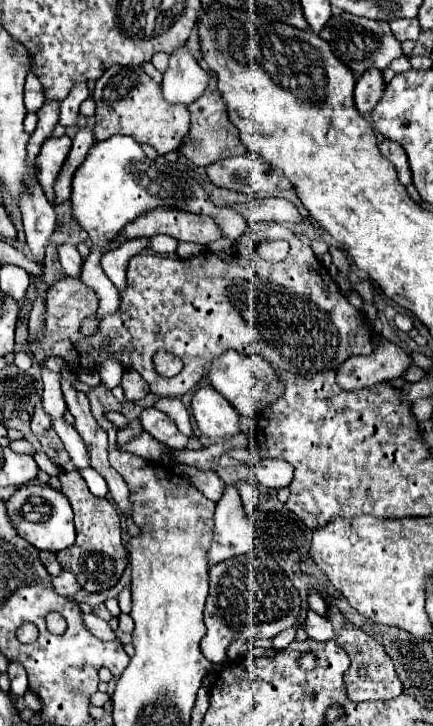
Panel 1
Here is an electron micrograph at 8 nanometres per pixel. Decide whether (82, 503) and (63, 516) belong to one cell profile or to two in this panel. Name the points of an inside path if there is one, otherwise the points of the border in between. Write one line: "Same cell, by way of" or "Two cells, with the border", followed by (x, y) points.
Two cells, with the border (56, 554), (63, 549), (67, 549), (76, 541), (74, 513), (69, 500), (61, 491)

